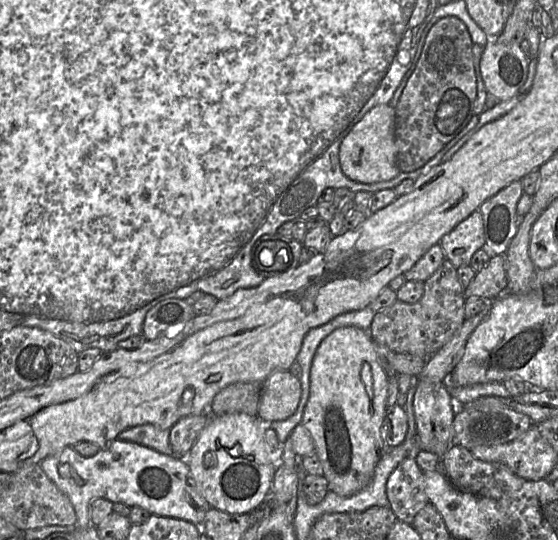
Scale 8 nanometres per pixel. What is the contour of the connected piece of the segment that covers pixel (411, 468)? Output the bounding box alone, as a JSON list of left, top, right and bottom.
[386,457,430,524]

